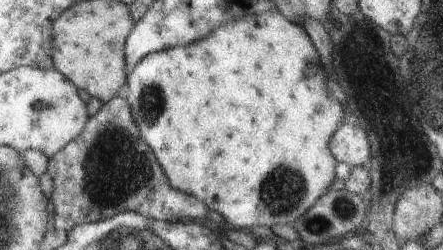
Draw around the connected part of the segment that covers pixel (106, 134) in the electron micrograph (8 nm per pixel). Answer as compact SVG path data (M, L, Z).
M122 94L104 102L96 115L88 117L80 135L49 159L47 172L54 184L49 201L51 226L66 233L75 225L111 218L122 212L138 212L160 221L194 222L208 211L202 201L170 185L154 152L146 147L134 123L130 104Z

